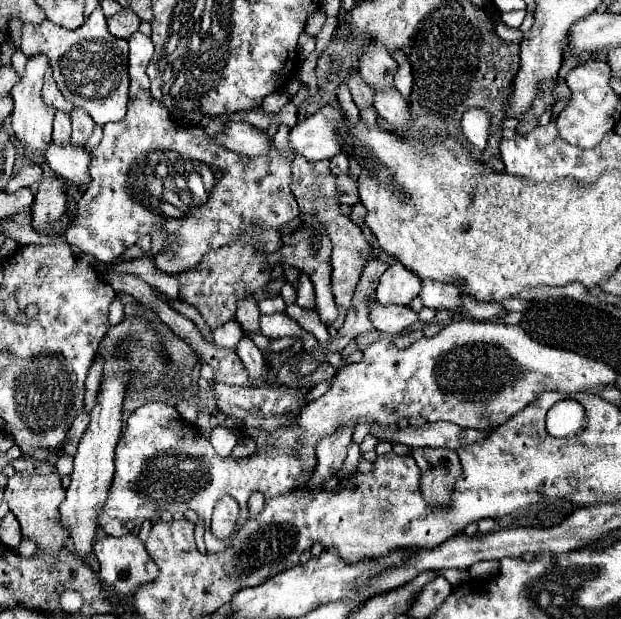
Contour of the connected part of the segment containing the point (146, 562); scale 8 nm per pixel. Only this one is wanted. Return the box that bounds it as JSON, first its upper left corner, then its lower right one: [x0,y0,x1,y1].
[94,531,156,601]

